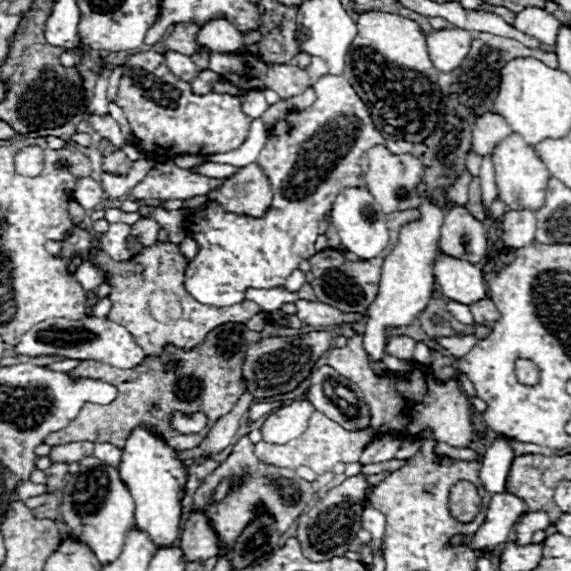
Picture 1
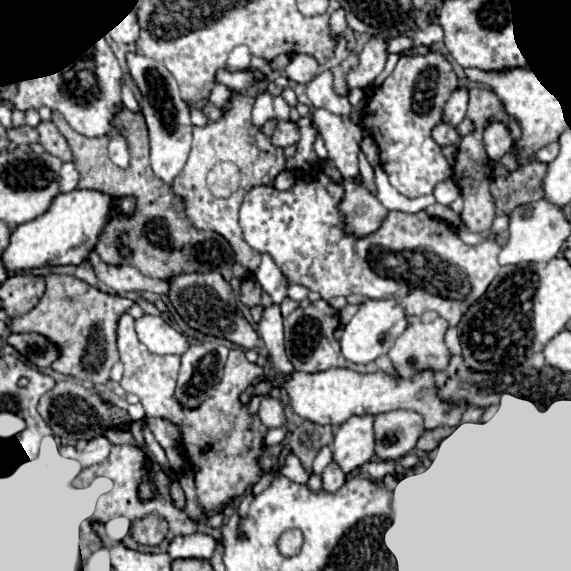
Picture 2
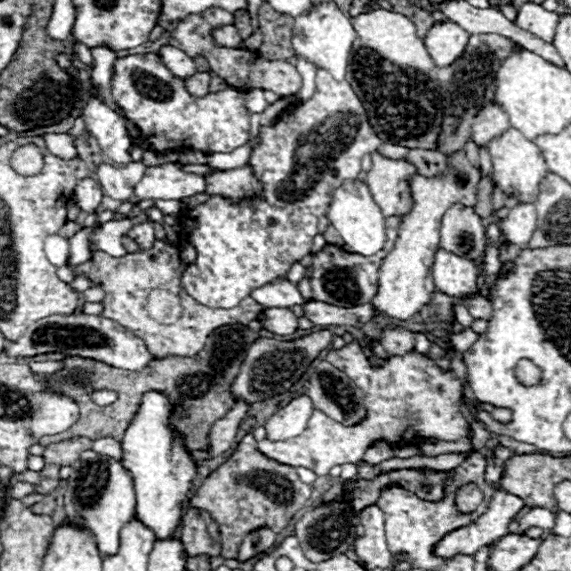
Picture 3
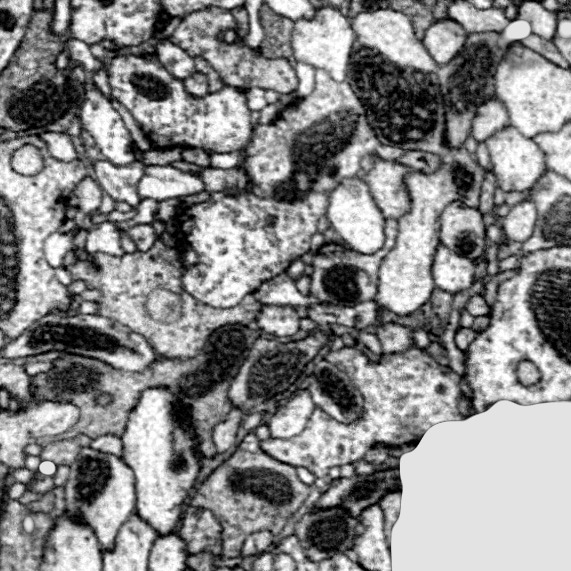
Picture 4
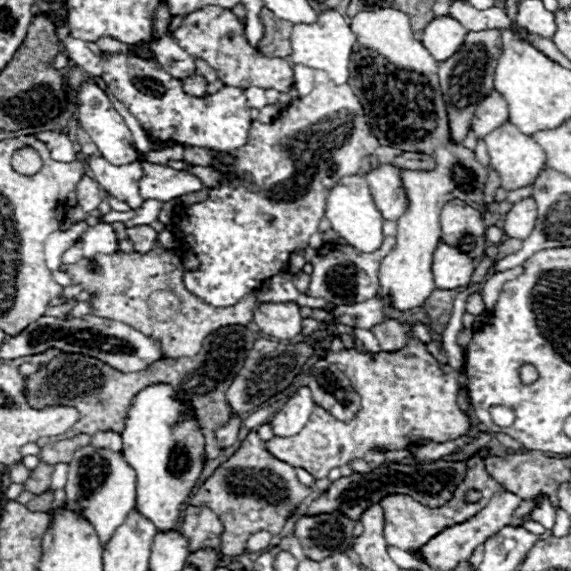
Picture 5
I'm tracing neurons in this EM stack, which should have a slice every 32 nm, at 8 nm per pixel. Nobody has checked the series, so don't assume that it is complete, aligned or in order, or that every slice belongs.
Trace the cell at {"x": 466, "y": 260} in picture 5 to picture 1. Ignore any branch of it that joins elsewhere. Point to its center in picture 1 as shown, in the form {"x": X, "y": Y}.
{"x": 459, "y": 280}

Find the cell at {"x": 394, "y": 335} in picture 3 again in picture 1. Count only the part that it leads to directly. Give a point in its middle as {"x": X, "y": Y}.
{"x": 399, "y": 347}

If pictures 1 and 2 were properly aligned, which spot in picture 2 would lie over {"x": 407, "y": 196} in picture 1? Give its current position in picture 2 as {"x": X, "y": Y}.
{"x": 412, "y": 367}

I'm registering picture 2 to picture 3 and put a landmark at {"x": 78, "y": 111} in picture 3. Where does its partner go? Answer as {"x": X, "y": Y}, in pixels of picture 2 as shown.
{"x": 375, "y": 30}

